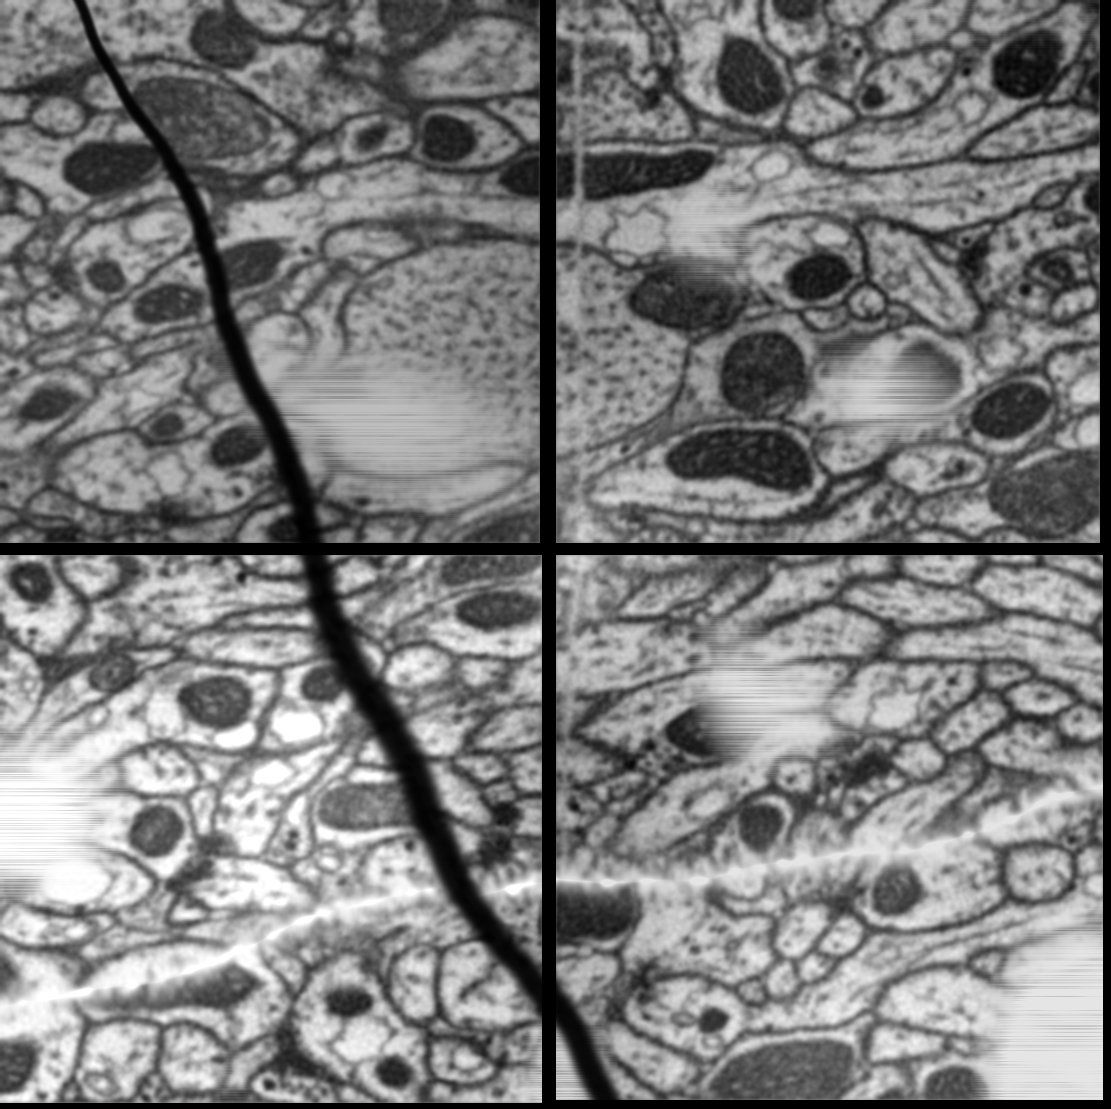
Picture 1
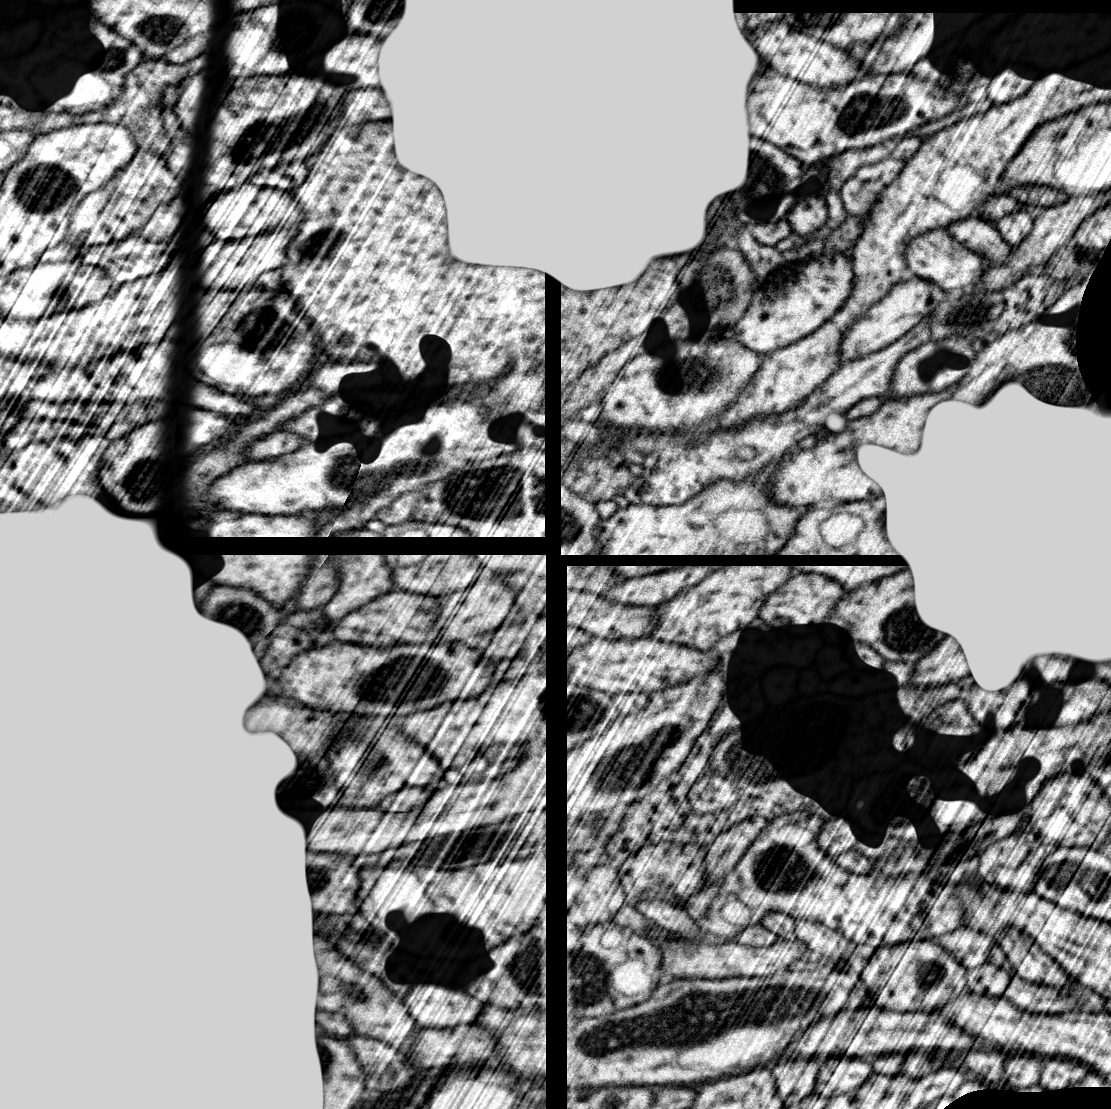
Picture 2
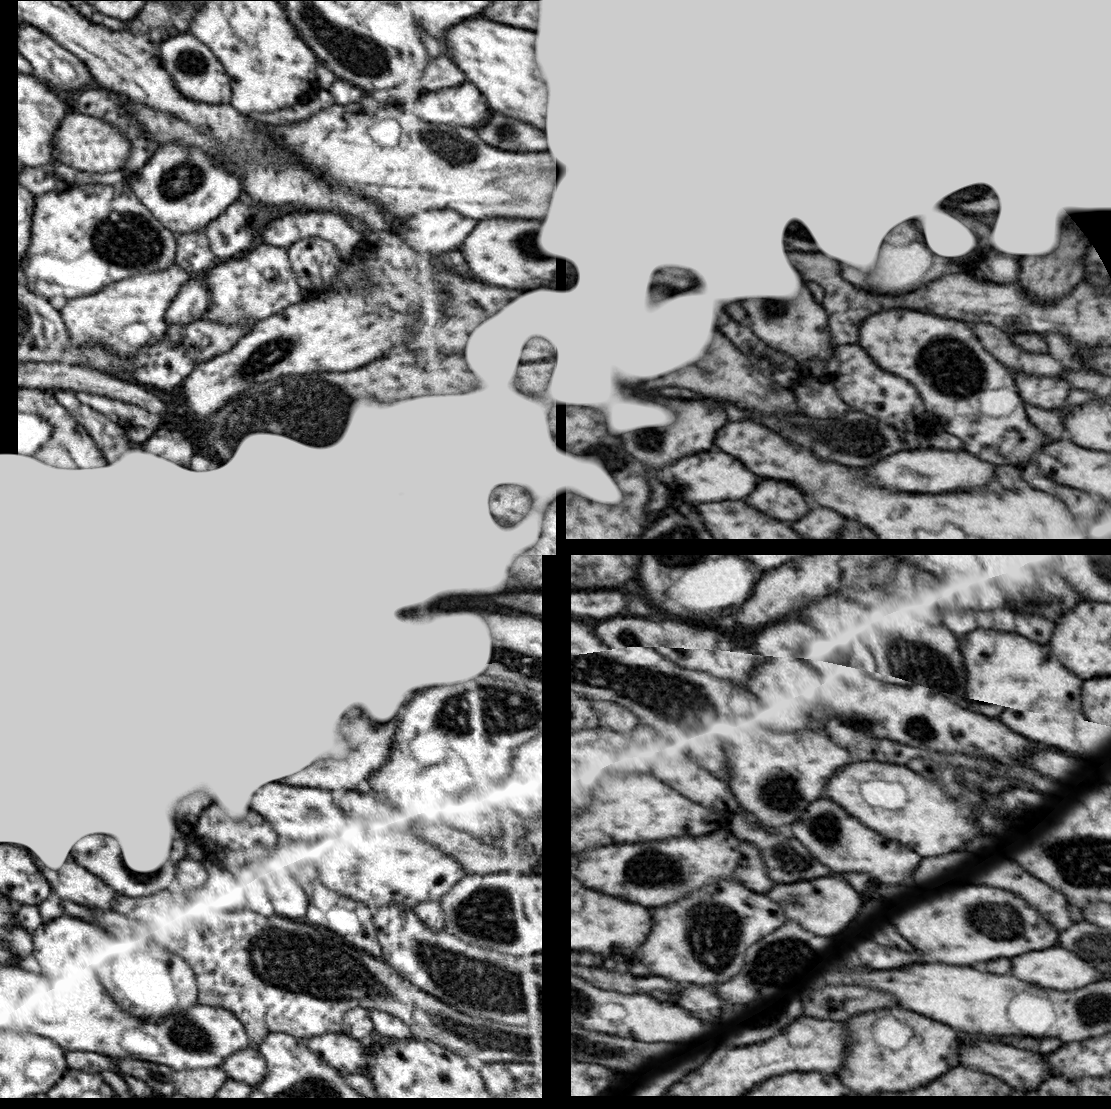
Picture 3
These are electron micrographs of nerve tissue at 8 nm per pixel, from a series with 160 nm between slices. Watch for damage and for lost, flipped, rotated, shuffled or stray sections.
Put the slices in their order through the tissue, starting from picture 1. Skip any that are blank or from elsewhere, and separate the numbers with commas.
1, 2, 3

